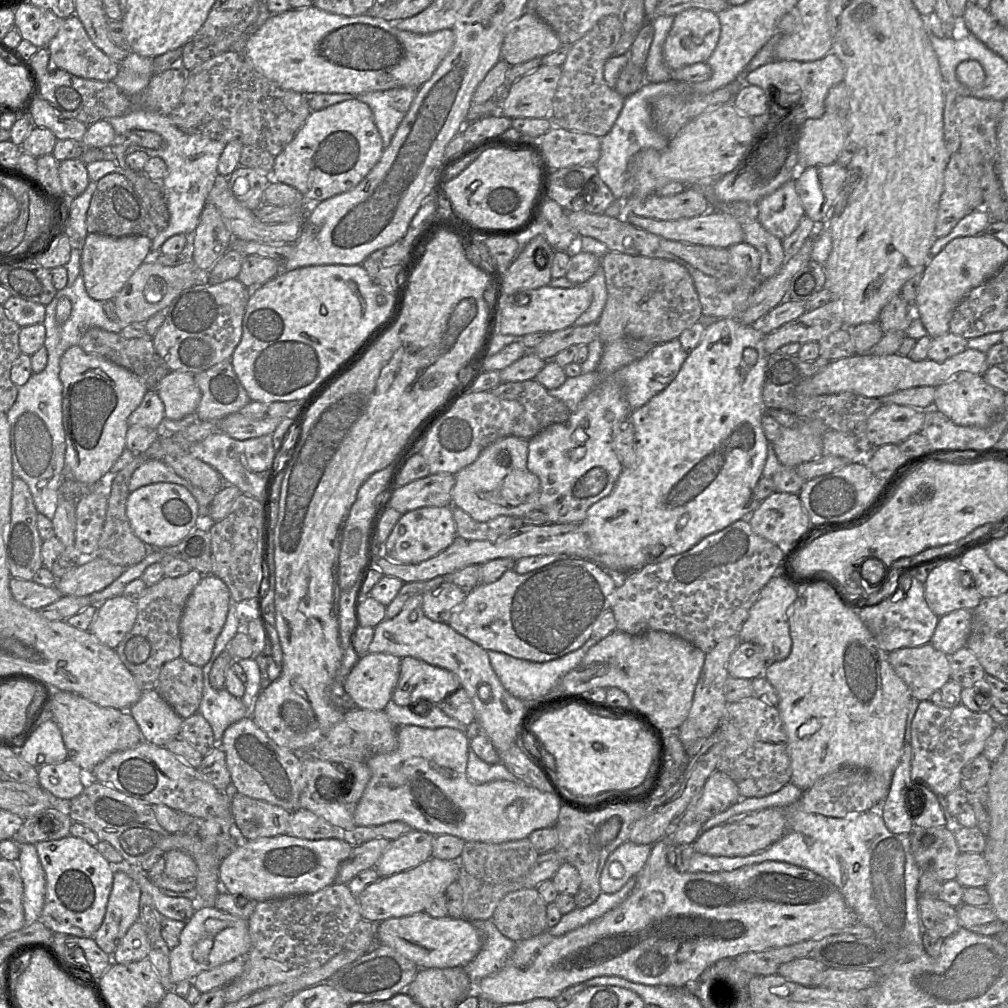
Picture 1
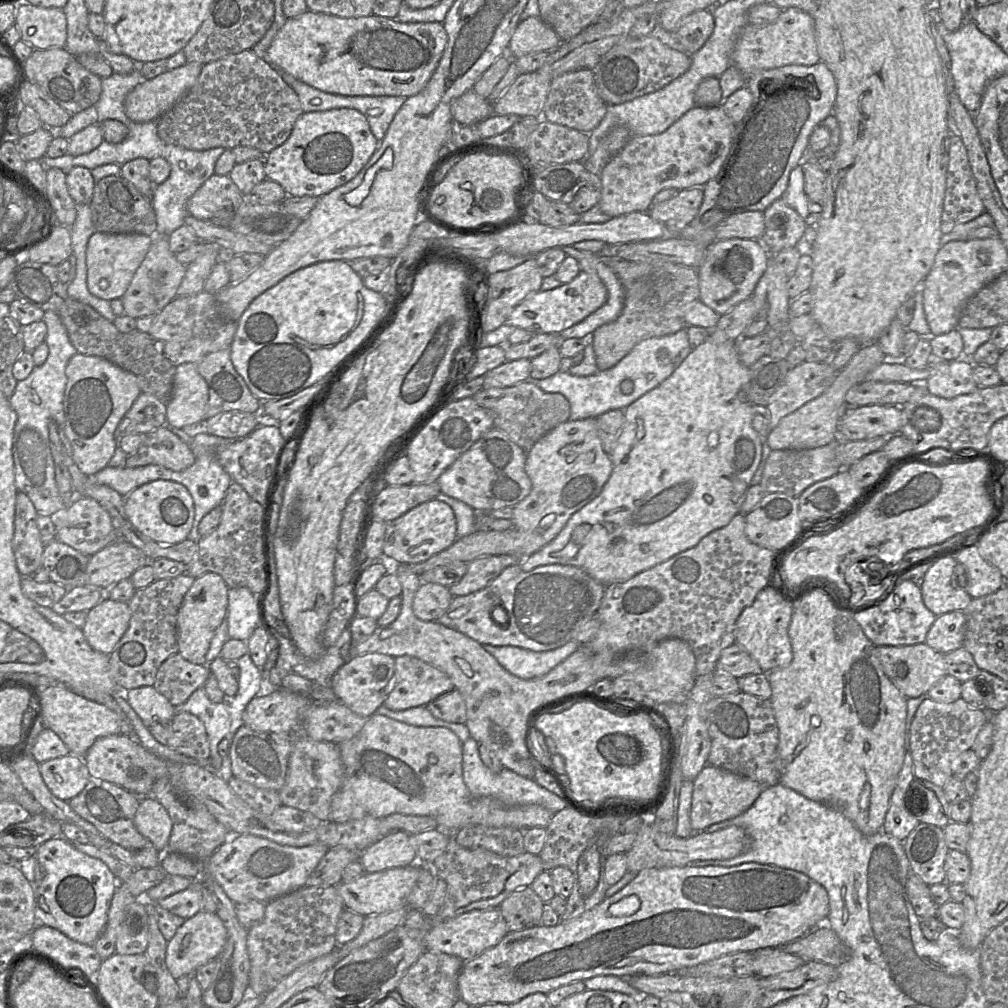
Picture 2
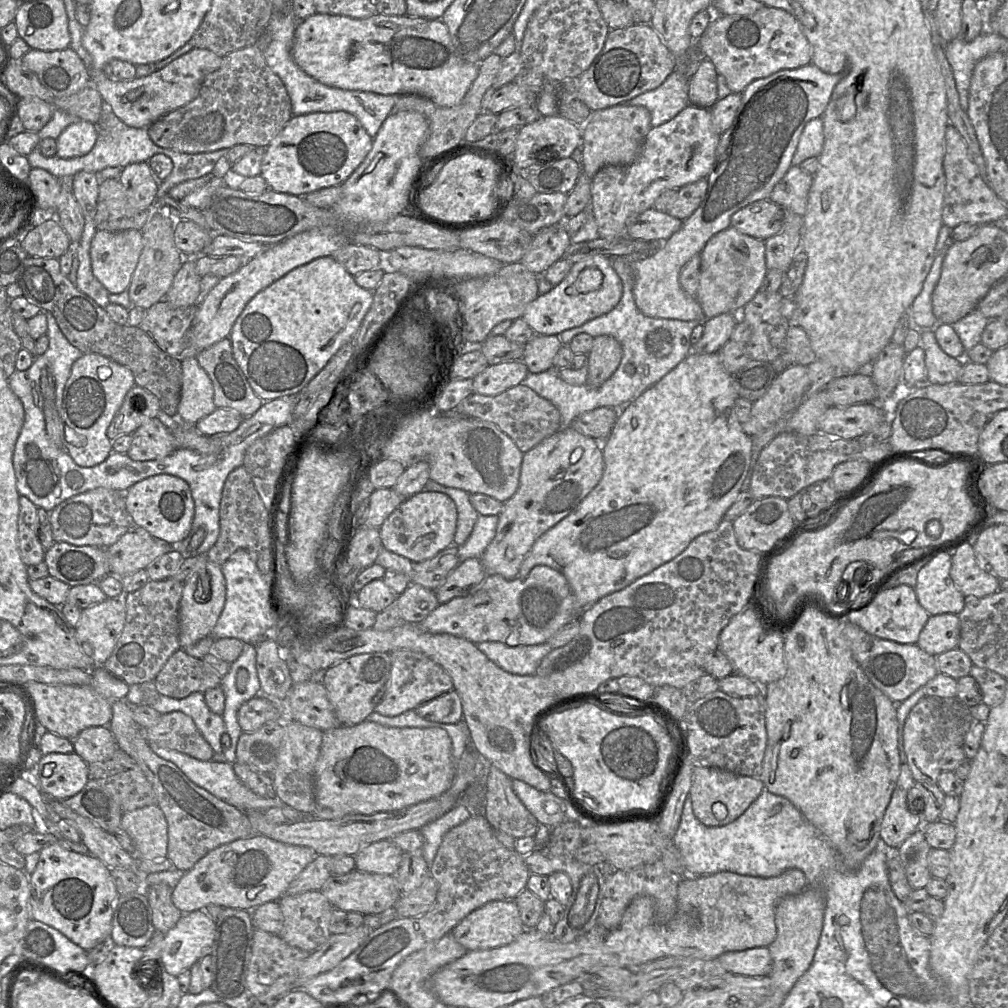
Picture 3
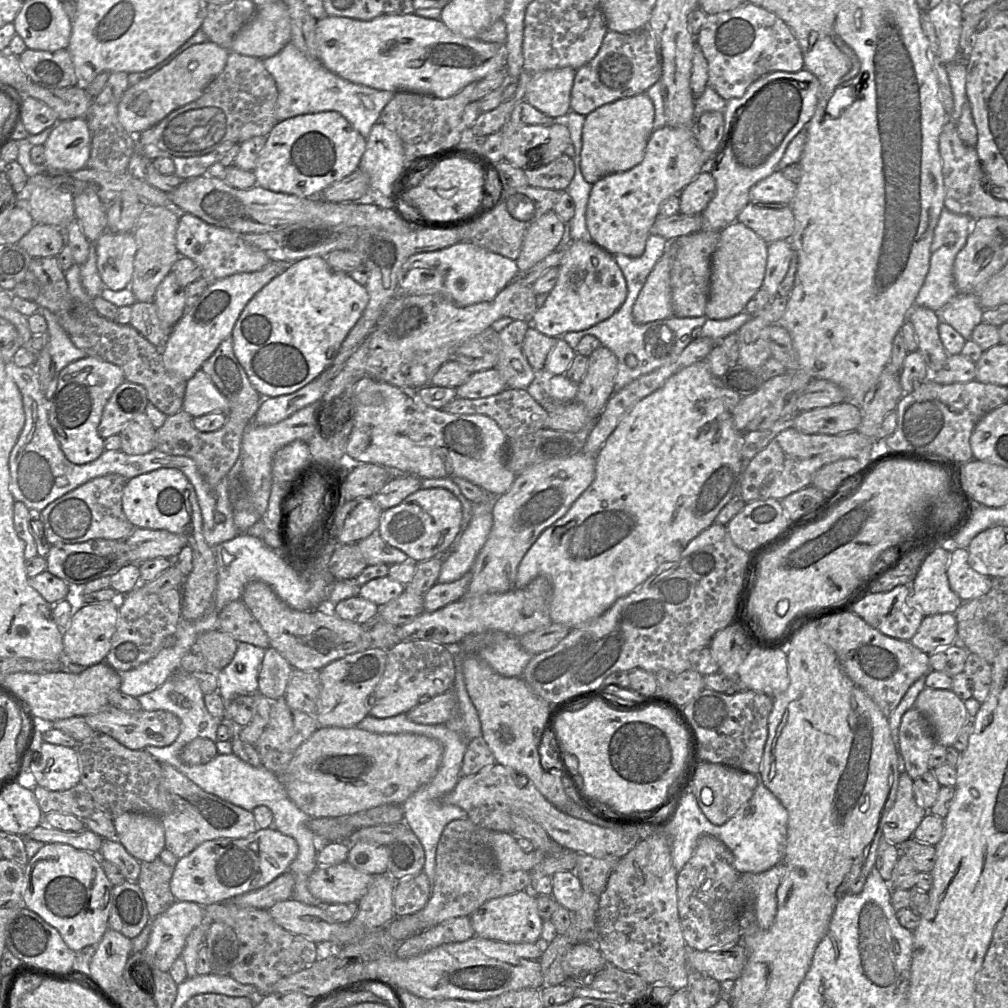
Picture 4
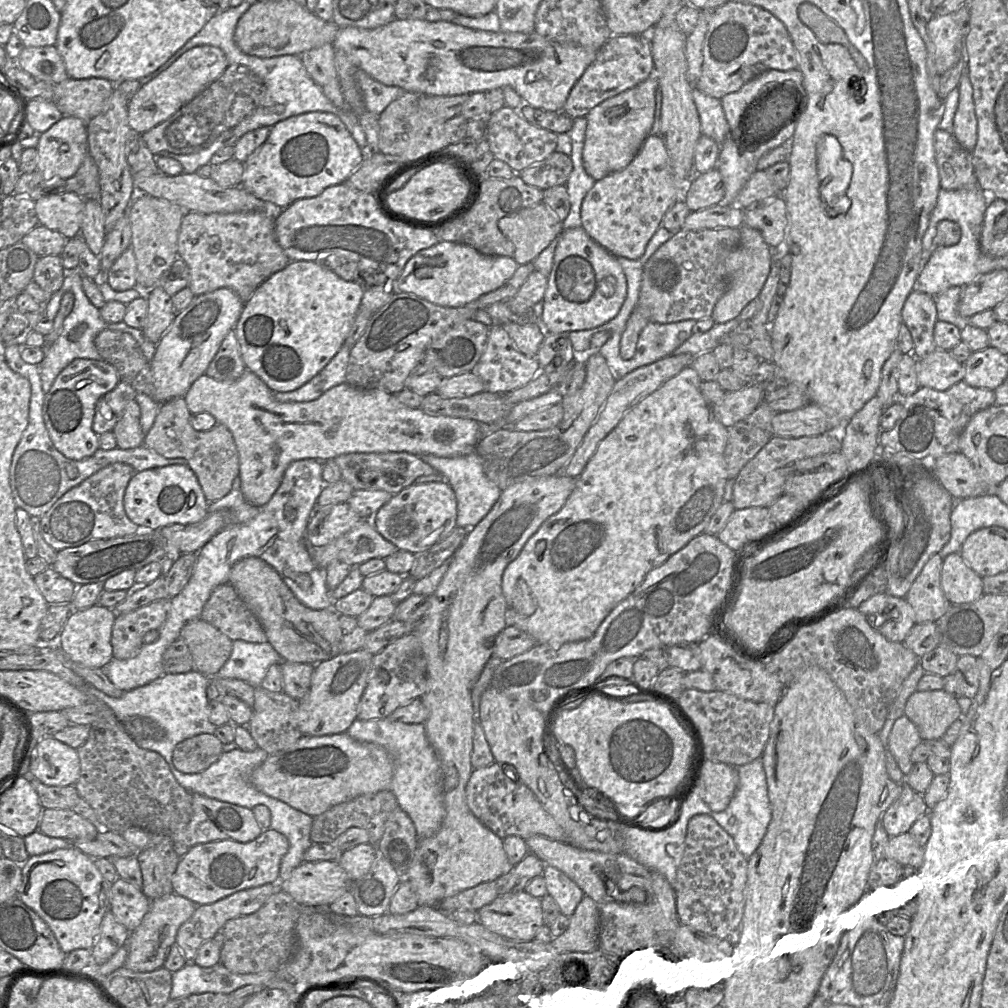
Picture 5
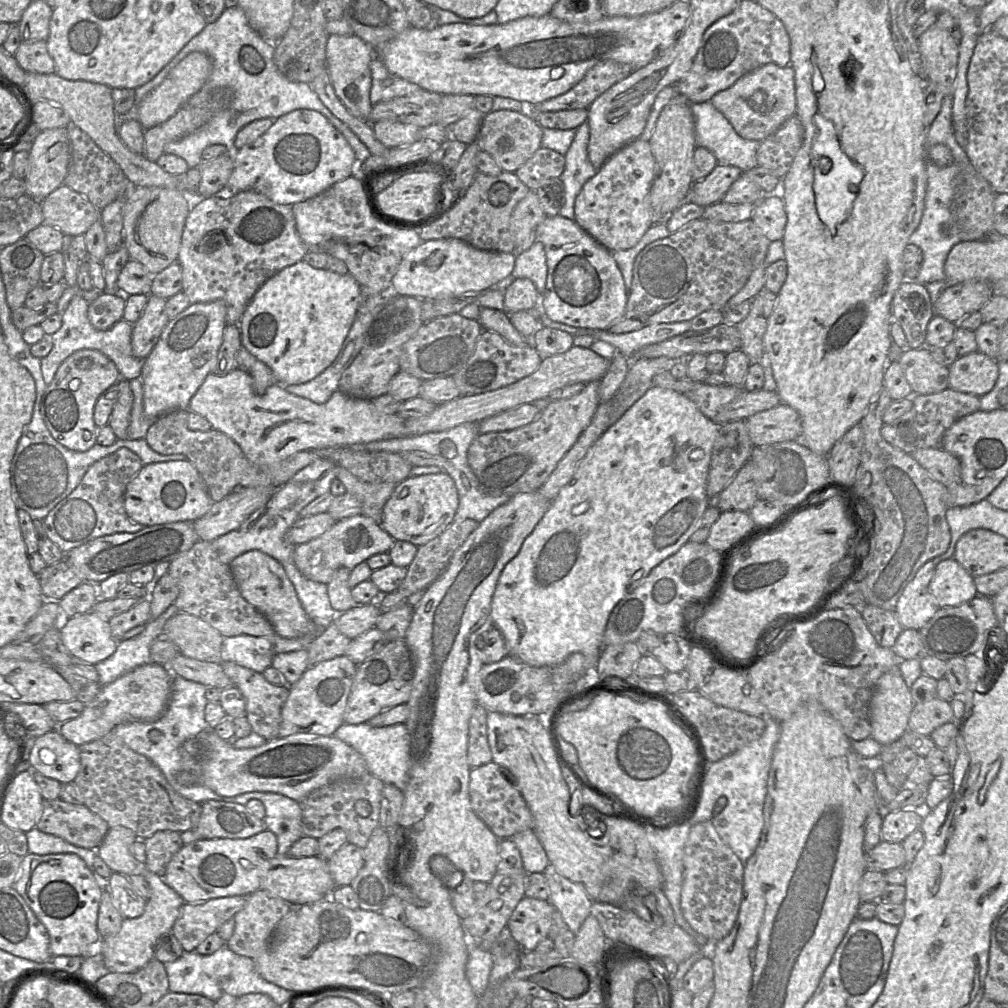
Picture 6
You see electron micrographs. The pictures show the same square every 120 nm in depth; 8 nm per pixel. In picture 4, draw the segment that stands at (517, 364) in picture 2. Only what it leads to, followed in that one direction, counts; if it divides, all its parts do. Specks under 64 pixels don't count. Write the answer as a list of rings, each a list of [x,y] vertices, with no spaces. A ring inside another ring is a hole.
[[[496,368],[472,373],[466,382],[456,388],[458,398],[479,399],[506,389],[506,384]]]

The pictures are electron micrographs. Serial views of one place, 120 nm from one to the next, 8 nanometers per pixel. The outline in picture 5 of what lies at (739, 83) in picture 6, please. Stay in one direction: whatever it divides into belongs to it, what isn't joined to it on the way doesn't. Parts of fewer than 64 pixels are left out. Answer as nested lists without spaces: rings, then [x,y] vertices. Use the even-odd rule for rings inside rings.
[[[797,69],[768,70],[745,83],[738,91],[721,99],[729,132],[720,146],[716,168],[725,185],[721,206],[737,205],[736,198],[750,176],[757,170],[759,159],[788,140],[806,109],[808,97],[797,77]]]

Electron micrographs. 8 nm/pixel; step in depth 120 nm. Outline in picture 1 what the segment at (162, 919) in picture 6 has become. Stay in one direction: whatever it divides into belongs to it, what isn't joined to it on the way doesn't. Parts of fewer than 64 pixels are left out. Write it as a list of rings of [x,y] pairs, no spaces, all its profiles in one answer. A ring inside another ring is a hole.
[[[195,905],[195,912],[183,928],[179,943],[170,950],[170,973],[173,984],[193,980],[200,972],[211,970],[250,950],[248,921],[215,907]]]

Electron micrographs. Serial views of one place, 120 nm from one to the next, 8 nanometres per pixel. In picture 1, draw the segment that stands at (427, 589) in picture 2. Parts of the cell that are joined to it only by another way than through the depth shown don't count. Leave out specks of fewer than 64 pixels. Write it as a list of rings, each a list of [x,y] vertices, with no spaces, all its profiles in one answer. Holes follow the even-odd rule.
[[[443,582],[423,594],[423,612],[432,621],[448,624],[453,610],[463,602],[466,594],[467,590],[450,582]]]

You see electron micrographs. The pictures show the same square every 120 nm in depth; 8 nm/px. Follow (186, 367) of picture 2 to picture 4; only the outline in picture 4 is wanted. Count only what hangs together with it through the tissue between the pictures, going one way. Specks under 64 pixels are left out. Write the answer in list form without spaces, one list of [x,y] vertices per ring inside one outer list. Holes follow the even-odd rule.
[[[201,369],[186,382],[182,409],[193,418],[211,412],[222,412],[227,417],[228,408],[227,399]]]

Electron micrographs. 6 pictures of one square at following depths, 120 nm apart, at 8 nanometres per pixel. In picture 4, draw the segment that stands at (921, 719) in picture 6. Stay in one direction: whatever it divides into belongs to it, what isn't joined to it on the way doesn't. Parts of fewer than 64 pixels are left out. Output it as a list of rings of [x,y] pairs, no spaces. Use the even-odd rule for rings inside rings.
[[[925,687],[918,695],[914,708],[929,722],[936,743],[952,747],[963,725],[971,719],[964,701],[952,690]]]

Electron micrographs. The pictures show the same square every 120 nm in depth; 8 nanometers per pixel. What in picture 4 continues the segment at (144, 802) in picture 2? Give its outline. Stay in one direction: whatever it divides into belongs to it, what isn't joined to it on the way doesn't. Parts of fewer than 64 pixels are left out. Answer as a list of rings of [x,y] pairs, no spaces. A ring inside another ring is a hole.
[[[125,812],[113,819],[116,839],[139,862],[150,862],[165,848],[161,817],[143,812]]]

